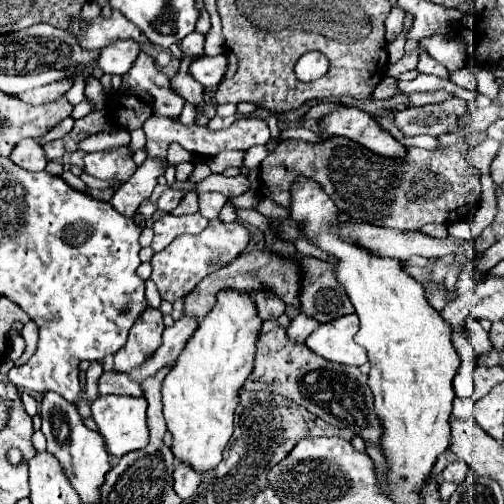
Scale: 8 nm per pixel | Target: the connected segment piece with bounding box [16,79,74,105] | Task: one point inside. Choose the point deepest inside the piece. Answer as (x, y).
(46, 93)

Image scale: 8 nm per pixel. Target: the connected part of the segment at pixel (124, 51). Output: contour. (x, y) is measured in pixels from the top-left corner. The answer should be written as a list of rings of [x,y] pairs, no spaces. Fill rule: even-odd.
[[[118,39],[118,41],[106,45],[106,49],[100,51],[98,65],[104,73],[124,75],[132,67],[132,63],[136,61],[138,51],[140,51],[140,45],[136,41]]]

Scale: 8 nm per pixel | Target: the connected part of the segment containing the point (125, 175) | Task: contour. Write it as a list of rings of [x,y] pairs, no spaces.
[[[130,147],[112,149],[106,153],[88,153],[84,157],[84,167],[84,171],[92,177],[112,181],[128,181],[136,171]]]

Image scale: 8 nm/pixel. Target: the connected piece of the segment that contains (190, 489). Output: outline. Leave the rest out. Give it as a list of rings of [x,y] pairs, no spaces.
[[[176,463],[174,469],[174,491],[180,499],[188,499],[196,493],[200,485],[200,475],[184,463]]]

